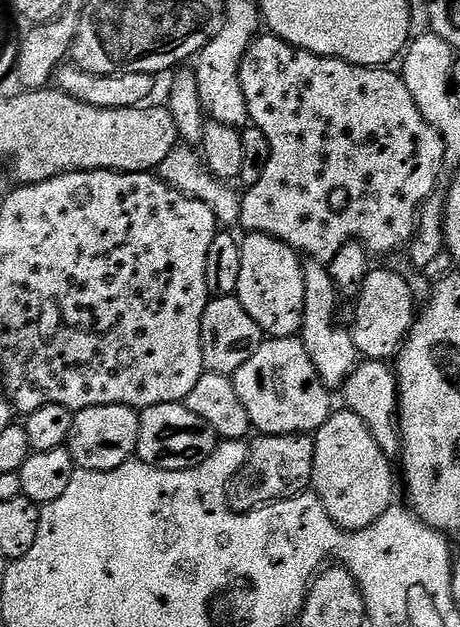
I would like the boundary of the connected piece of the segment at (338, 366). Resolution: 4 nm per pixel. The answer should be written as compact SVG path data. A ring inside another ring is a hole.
M309 261L303 266L303 307L299 338L307 349L307 357L315 365L319 377L330 389L340 388L359 361L352 334L337 328L337 298L339 292L328 266L321 261Z

